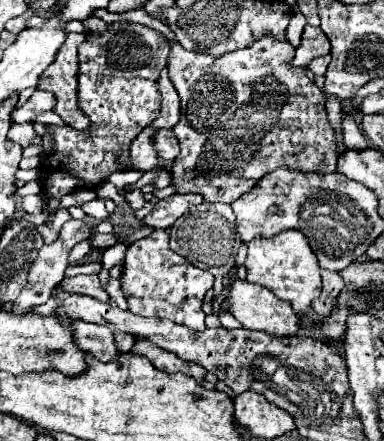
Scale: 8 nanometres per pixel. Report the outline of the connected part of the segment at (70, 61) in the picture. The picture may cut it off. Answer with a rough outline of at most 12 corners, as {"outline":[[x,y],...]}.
{"outline":[[70,33],[38,89],[54,93],[54,111],[86,133],[78,107],[78,47],[86,33]]}

